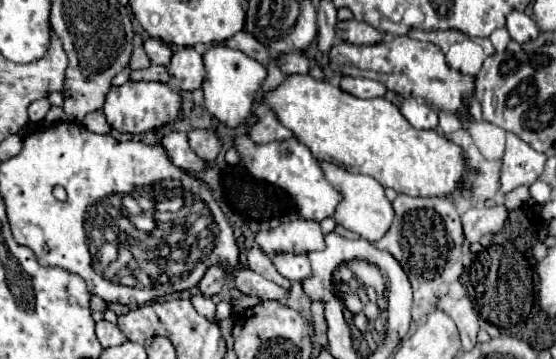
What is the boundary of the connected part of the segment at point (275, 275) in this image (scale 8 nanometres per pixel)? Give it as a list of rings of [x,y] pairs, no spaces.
[[[253,246],[251,250],[247,250],[245,262],[247,262],[247,268],[251,268],[253,272],[257,272],[257,274],[261,274],[261,276],[265,276],[265,278],[273,280],[275,284],[281,284],[283,288],[289,290],[289,280],[283,278],[283,276],[275,270],[275,266],[273,266],[273,262],[269,260],[269,256],[265,256],[259,248]]]

